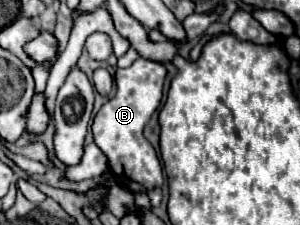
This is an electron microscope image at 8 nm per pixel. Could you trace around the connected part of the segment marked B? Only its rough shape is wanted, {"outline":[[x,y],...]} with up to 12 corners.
{"outline":[[166,66],[116,68],[94,142],[130,192],[162,186],[144,126],[162,100]]}

